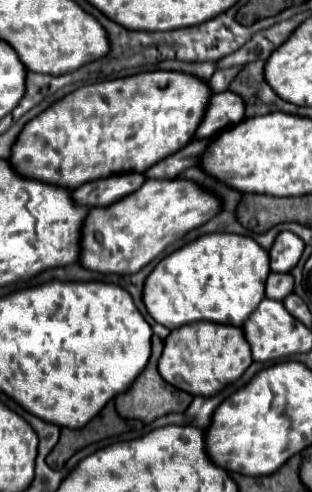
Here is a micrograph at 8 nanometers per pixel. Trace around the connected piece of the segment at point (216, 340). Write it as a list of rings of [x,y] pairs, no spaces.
[[[201,321],[183,325],[169,333],[159,359],[159,373],[167,383],[181,391],[209,397],[221,391],[225,385],[237,381],[251,363],[253,359],[249,353],[249,343],[239,327]]]

